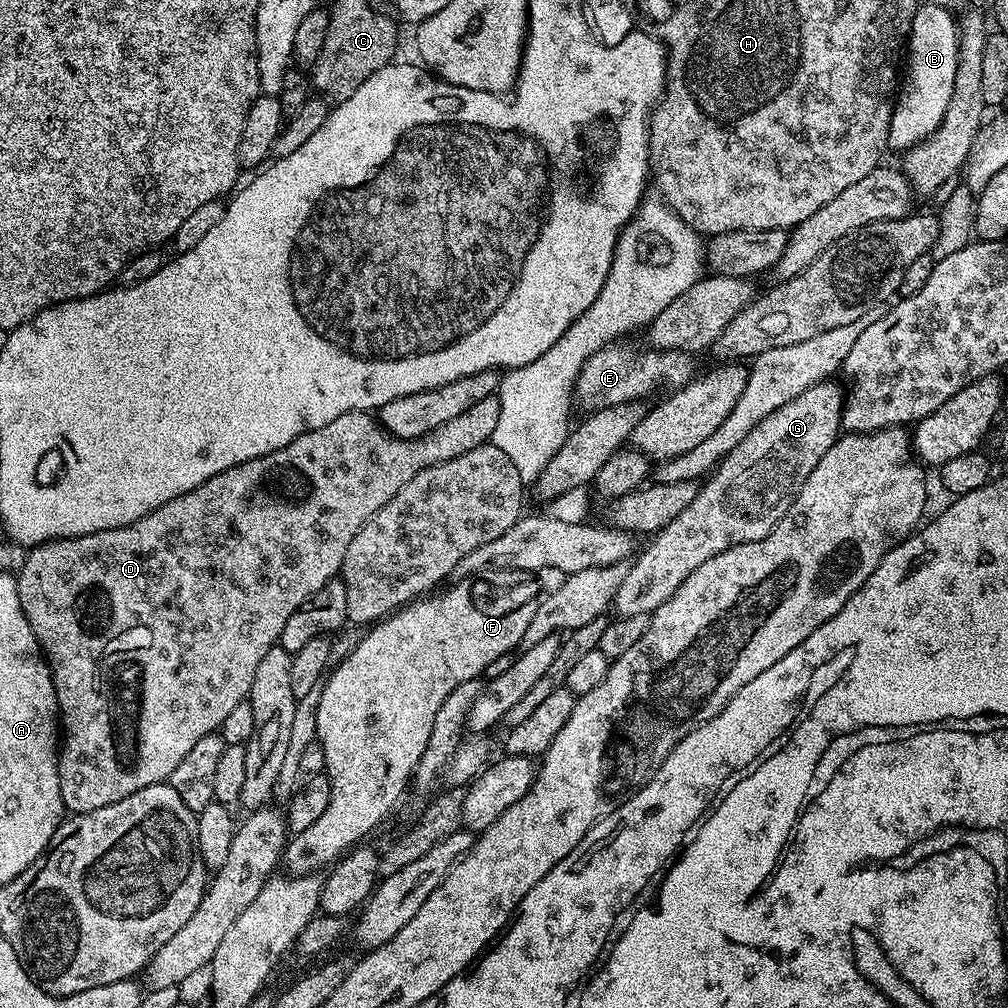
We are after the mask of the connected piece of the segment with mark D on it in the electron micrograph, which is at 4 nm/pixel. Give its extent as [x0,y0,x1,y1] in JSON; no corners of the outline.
[15,395,499,814]

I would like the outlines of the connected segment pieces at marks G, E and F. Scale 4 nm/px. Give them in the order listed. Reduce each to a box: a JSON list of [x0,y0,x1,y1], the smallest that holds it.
[[614,378,846,617],[575,342,697,410],[282,568,538,876]]

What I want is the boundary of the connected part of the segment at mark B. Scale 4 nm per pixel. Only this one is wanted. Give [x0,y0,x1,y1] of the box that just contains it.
[888,2,960,153]

